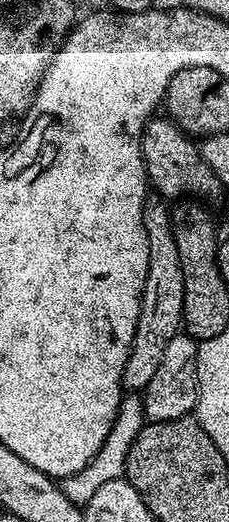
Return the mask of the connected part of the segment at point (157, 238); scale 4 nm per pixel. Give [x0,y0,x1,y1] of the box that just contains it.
[123,202,183,393]

